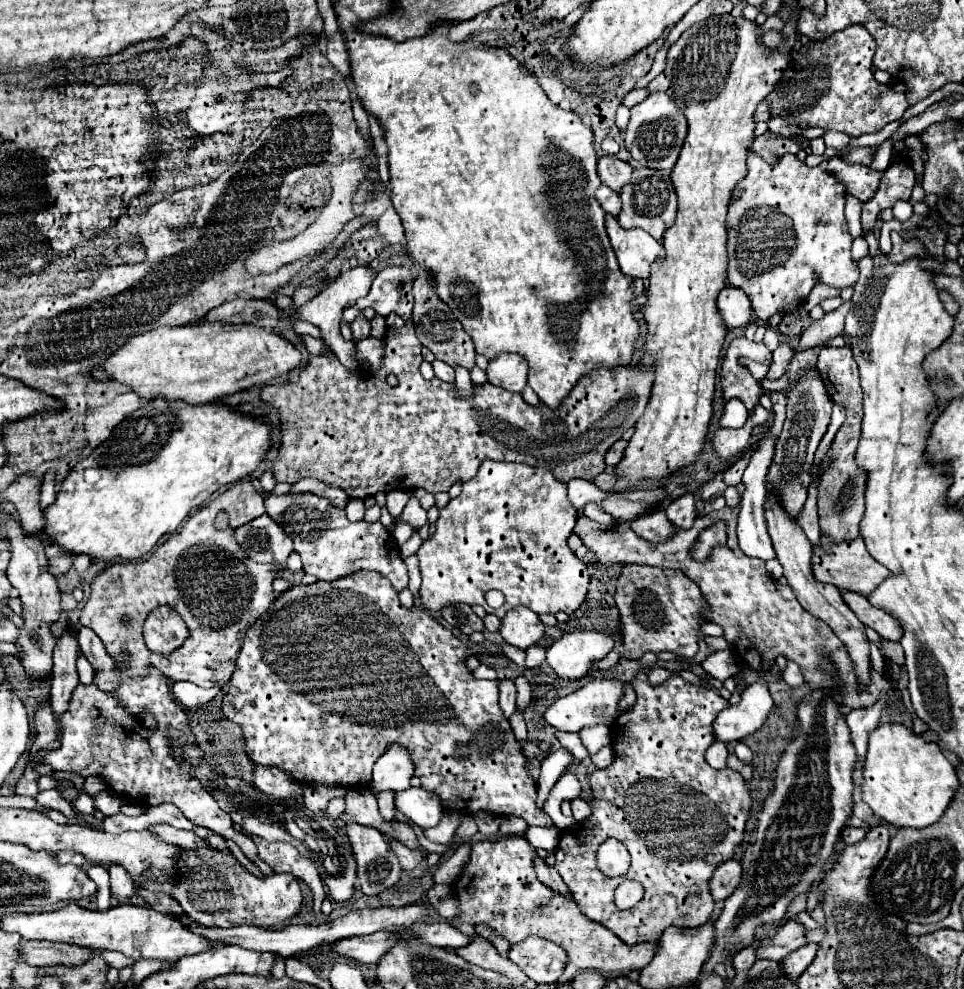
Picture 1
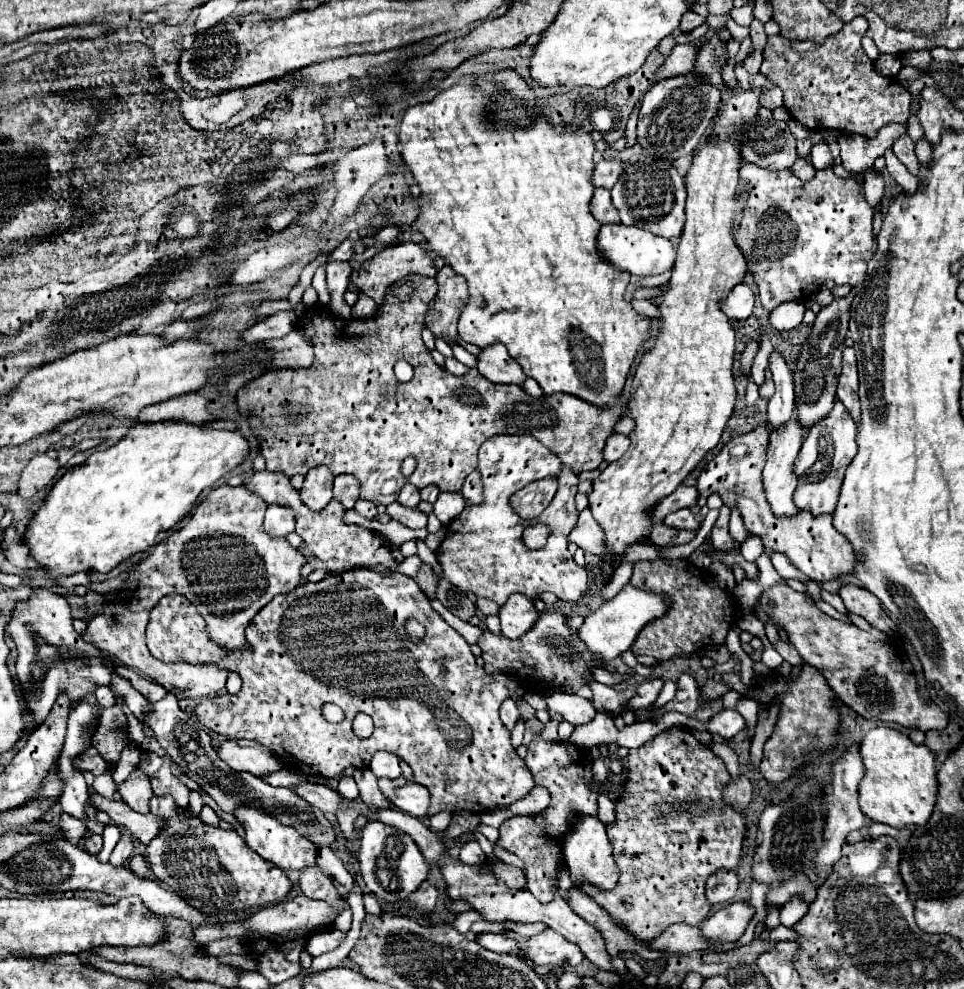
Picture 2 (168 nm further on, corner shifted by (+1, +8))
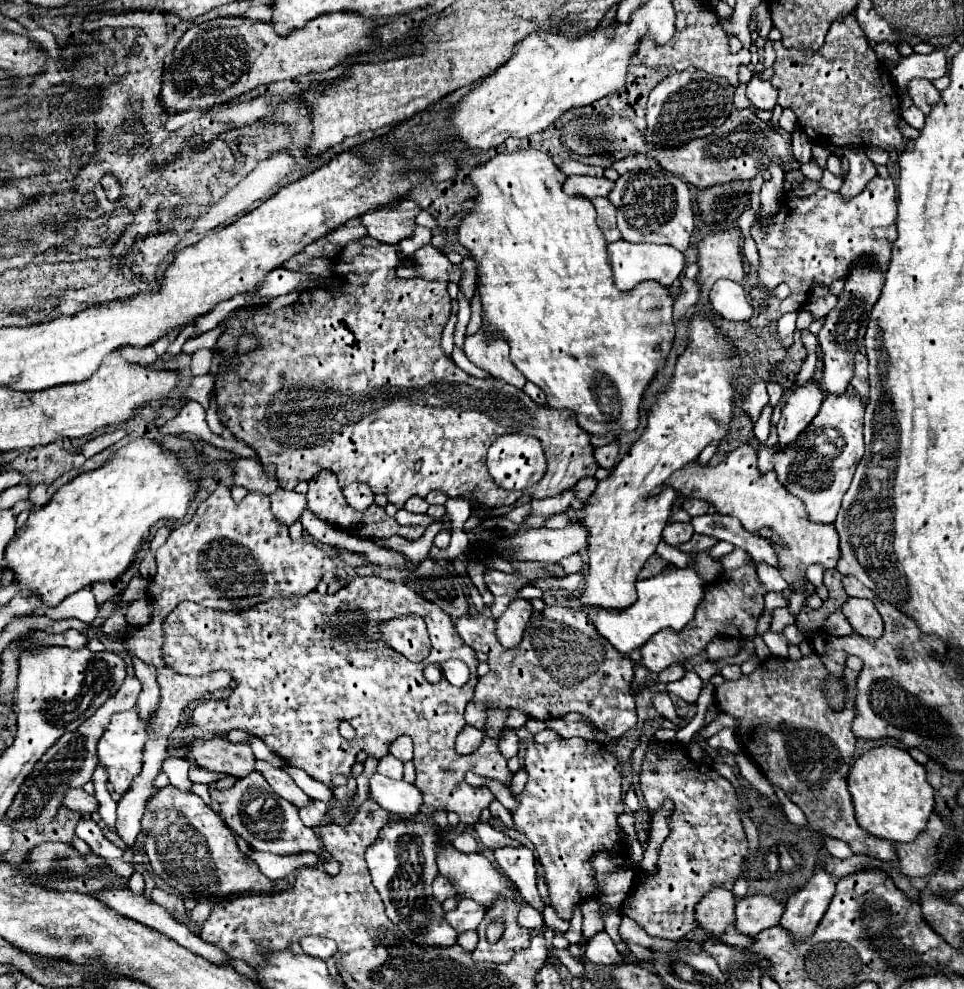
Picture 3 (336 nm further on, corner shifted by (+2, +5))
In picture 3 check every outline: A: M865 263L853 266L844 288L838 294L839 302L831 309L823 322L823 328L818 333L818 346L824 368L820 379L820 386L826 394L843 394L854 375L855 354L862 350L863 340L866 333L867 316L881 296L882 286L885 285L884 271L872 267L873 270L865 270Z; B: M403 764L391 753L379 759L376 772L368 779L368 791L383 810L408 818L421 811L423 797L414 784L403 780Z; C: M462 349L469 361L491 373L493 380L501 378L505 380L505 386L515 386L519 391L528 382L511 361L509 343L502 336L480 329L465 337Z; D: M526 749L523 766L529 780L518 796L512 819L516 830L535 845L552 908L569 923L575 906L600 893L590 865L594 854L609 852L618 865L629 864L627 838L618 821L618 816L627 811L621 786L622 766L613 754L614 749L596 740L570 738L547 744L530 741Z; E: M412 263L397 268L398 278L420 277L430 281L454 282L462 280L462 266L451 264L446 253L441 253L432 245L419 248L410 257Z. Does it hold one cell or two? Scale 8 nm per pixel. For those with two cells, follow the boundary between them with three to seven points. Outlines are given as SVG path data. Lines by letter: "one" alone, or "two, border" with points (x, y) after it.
A: one
B: two, border (376, 771), (393, 779), (402, 779)
C: one
D: one
E: one

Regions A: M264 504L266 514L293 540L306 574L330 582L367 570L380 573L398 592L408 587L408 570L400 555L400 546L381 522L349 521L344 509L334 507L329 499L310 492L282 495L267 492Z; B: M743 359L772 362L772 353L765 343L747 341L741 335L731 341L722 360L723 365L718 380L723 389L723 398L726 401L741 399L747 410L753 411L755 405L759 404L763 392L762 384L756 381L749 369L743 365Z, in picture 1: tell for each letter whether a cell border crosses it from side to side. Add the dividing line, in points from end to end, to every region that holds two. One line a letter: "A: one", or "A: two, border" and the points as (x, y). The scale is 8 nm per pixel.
A: one
B: one

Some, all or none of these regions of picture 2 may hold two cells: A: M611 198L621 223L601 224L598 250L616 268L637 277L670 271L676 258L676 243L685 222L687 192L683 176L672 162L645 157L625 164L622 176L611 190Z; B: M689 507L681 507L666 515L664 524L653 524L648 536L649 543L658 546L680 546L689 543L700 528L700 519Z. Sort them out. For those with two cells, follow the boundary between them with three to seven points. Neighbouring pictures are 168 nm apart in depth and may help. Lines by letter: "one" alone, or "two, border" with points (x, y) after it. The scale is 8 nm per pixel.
A: two, border (621, 222), (640, 226), (653, 234), (664, 236), (673, 241)
B: two, border (664, 524), (679, 529), (693, 529), (696, 531)

